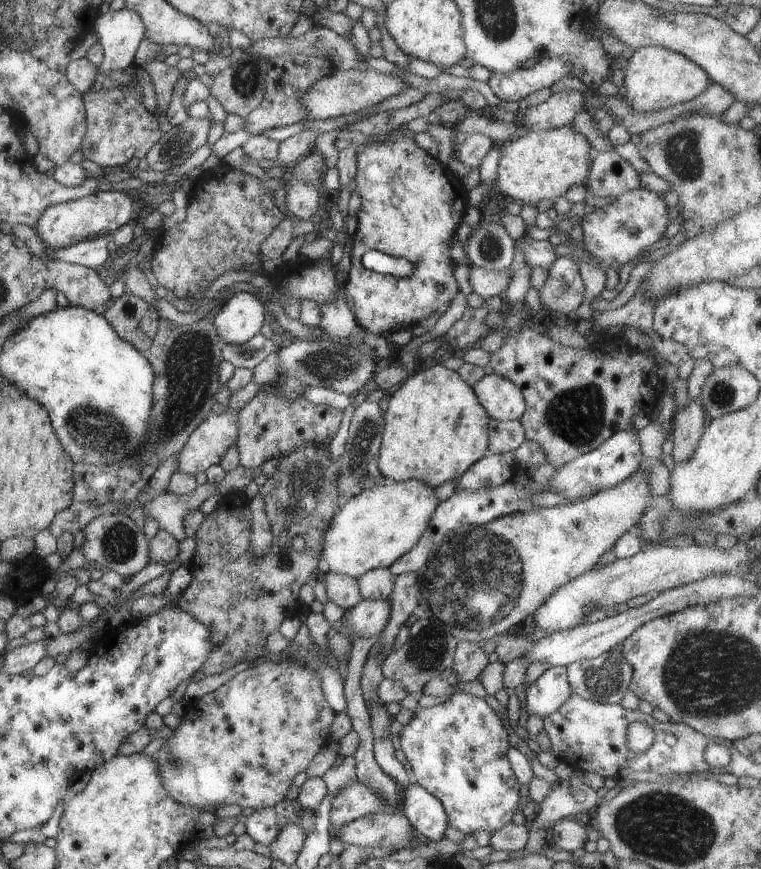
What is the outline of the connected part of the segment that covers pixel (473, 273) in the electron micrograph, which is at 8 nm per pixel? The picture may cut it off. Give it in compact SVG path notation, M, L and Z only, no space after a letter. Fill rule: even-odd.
M514 265L499 272L489 272L479 267L468 268L468 283L471 292L486 299L489 296L497 296L504 292L504 289L511 280L511 270Z

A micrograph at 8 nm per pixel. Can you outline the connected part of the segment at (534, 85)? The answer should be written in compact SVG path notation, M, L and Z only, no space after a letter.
M559 56L539 58L531 68L517 68L511 72L490 72L486 83L499 100L517 102L520 98L549 87L561 78L569 77L571 62Z

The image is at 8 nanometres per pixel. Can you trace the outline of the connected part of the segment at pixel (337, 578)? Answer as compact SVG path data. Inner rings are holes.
M326 572L324 575L325 594L335 606L343 610L350 609L362 599L356 578L337 572Z

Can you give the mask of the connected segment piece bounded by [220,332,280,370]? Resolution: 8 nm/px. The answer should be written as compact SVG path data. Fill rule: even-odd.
M260 332L254 334L247 342L232 347L223 344L221 347L222 360L229 361L233 367L254 368L265 356L280 349L279 342L274 338L265 338Z

